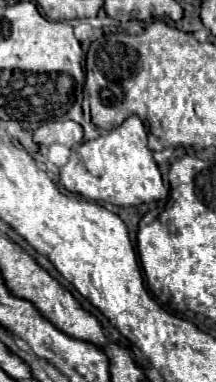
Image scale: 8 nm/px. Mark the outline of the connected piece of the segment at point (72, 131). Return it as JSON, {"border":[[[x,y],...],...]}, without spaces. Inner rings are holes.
{"border":[[[59,119],[46,122],[34,131],[34,141],[46,147],[52,143],[76,147],[82,141],[82,127],[72,120]]]}

